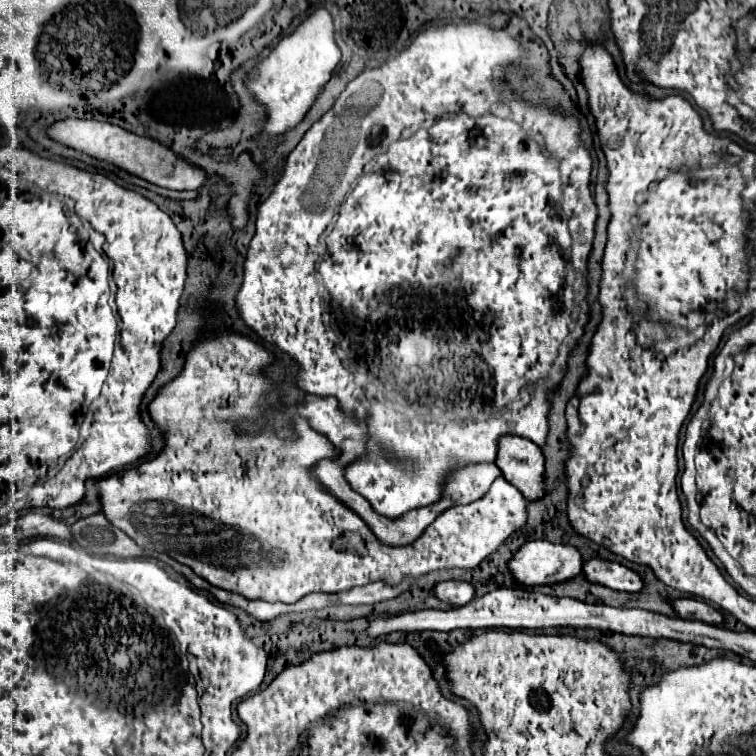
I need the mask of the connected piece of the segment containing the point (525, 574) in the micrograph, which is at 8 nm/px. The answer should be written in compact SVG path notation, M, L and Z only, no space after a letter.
M529 541L511 557L507 567L519 585L535 587L535 585L551 585L551 583L573 579L575 575L581 573L583 559L579 551L571 545L555 545L549 541Z

